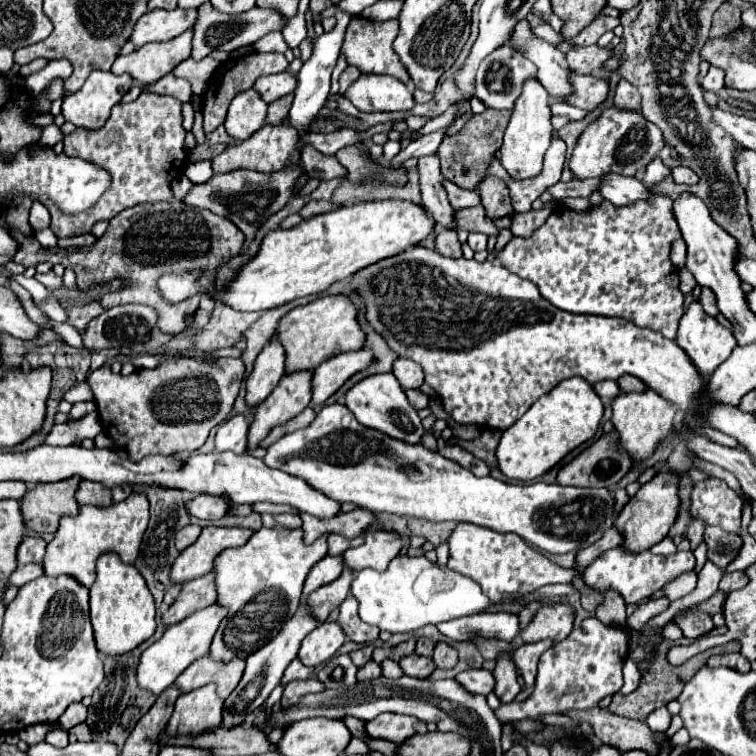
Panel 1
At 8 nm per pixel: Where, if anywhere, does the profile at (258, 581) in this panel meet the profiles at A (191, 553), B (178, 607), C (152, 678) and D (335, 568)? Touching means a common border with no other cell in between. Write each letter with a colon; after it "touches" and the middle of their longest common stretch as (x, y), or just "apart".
A: touches (228, 548)
B: touches (214, 585)
C: touches (219, 624)
D: touches (308, 574)

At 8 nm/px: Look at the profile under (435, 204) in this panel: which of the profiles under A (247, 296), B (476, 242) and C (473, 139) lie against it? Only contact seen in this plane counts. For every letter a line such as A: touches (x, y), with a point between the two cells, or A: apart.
A: touches (430, 214)
B: apart
C: touches (439, 166)

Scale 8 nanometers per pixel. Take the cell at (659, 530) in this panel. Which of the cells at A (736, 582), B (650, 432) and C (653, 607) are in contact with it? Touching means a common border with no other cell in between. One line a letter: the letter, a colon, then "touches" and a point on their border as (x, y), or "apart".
A: apart
B: apart
C: apart

